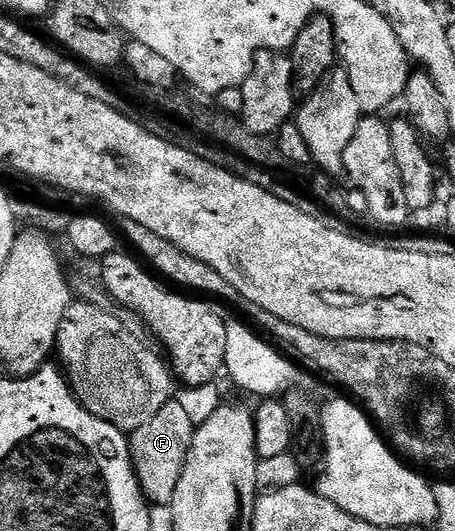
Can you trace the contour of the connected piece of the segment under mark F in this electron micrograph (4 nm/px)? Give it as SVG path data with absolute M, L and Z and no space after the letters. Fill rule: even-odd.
M176 400L165 404L153 420L141 424L141 428L130 431L131 467L143 489L143 497L148 503L157 506L170 506L173 492L177 492L177 480L181 480L181 472L185 468L185 460L189 452L189 444L195 435L195 423L189 418Z

